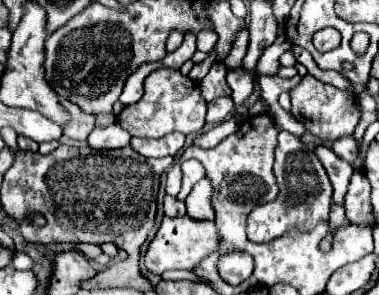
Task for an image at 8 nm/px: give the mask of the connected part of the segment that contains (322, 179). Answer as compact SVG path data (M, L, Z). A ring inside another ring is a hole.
M281 131L277 137L275 177L279 185L279 199L259 207L257 223L247 225L247 237L255 243L267 243L275 237L281 237L287 233L289 227L311 231L319 221L329 219L329 203L331 203L331 193L333 193L329 177L321 161L317 159L317 155L289 131Z

